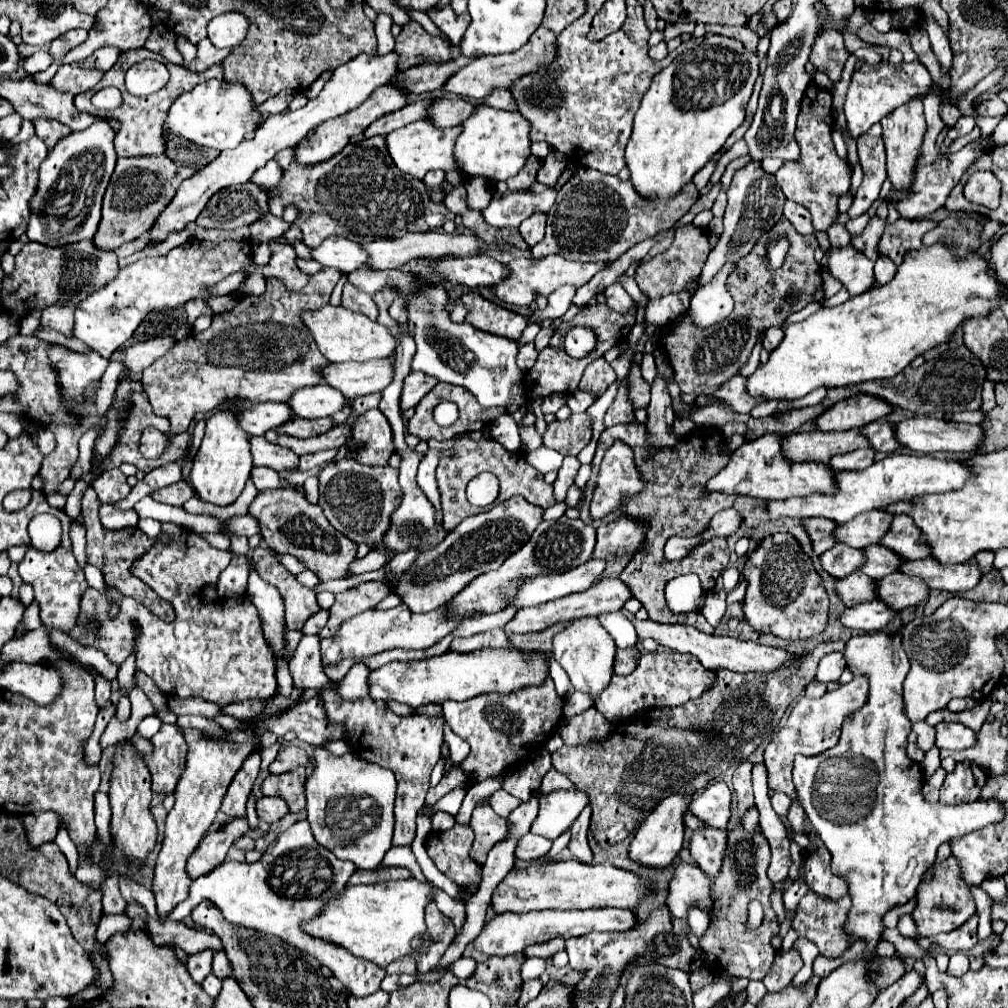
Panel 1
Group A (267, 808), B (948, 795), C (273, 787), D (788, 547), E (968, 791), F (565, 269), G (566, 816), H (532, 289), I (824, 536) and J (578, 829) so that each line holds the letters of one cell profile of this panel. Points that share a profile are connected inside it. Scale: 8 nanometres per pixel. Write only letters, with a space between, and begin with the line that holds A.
A
B E
C
D
F H
G
I
J

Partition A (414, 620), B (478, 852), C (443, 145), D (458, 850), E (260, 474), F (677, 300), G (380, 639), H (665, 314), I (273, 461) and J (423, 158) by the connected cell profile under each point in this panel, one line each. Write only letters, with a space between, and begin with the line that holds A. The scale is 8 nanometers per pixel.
A G
B
C J
D
E
F H
I

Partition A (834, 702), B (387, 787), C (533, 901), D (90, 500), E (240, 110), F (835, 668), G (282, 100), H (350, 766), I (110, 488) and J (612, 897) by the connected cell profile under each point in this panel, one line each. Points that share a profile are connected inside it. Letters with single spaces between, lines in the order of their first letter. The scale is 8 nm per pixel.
A
B H
C J
D
E
F
G
I

